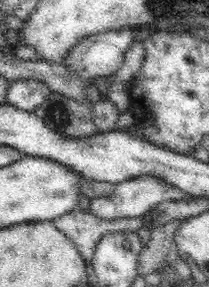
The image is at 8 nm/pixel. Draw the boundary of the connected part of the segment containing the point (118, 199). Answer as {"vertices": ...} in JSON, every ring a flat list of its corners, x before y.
{"vertices":[[138,175,134,179,115,184,112,195,90,199,85,211,100,219,114,220,128,217,142,219,142,217,154,211,162,202,181,200,184,197,188,197,188,195,171,183,160,179,157,175]]}

